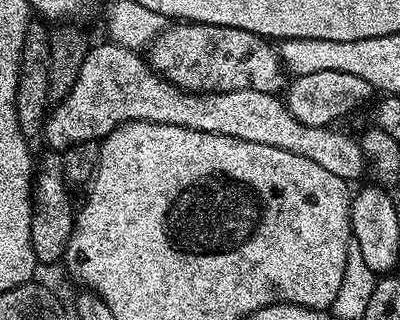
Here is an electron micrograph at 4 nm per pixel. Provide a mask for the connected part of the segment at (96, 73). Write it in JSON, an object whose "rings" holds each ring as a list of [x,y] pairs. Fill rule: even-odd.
{"rings":[[[113,43],[105,44],[93,44],[89,48],[78,71],[78,79],[74,79],[74,87],[70,87],[70,95],[51,106],[42,132],[42,141],[48,144],[49,150],[63,151],[87,141],[100,141],[109,137],[119,125],[124,125],[127,121],[149,121],[181,125],[194,131],[217,133],[250,143],[266,143],[266,147],[278,147],[282,151],[302,155],[302,159],[314,159],[318,167],[323,167],[325,171],[330,171],[330,175],[338,175],[338,179],[349,183],[355,183],[360,176],[365,176],[366,162],[362,147],[355,136],[343,133],[338,129],[340,127],[307,126],[306,123],[299,122],[276,93],[263,93],[257,89],[231,89],[225,93],[189,93],[186,89],[171,85],[165,77],[159,77],[137,50]]]}

